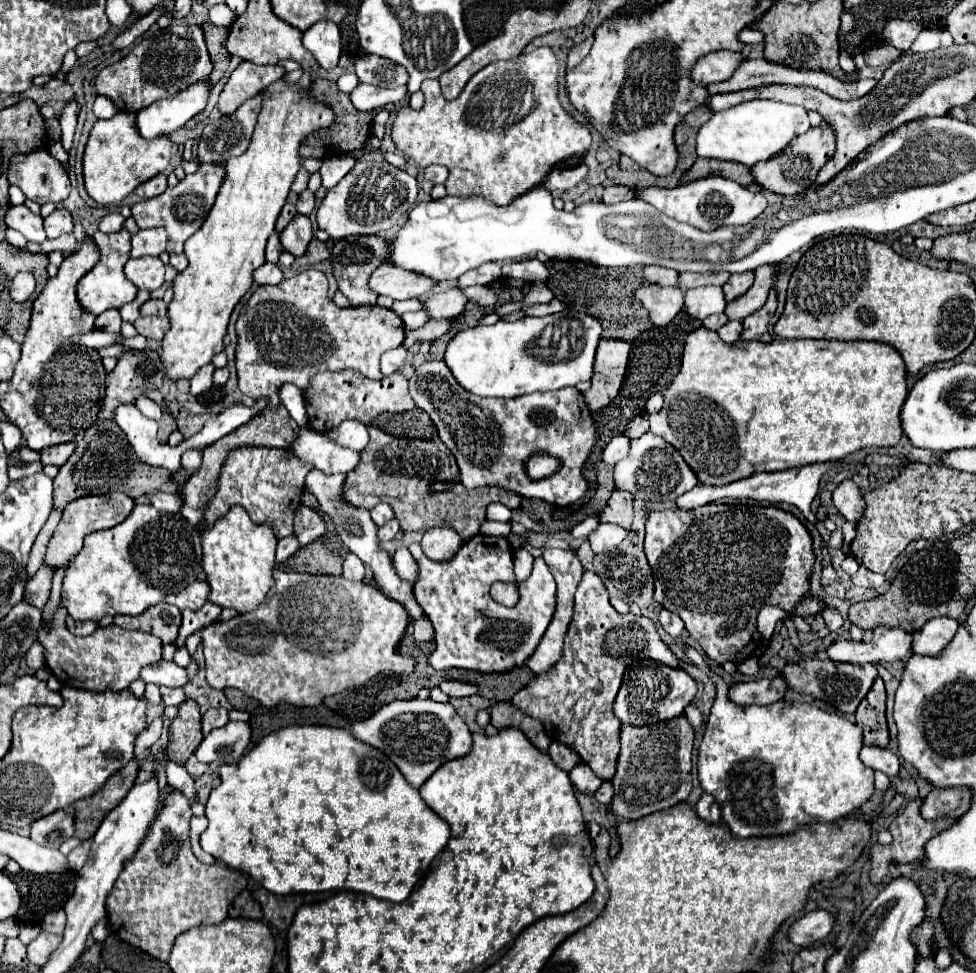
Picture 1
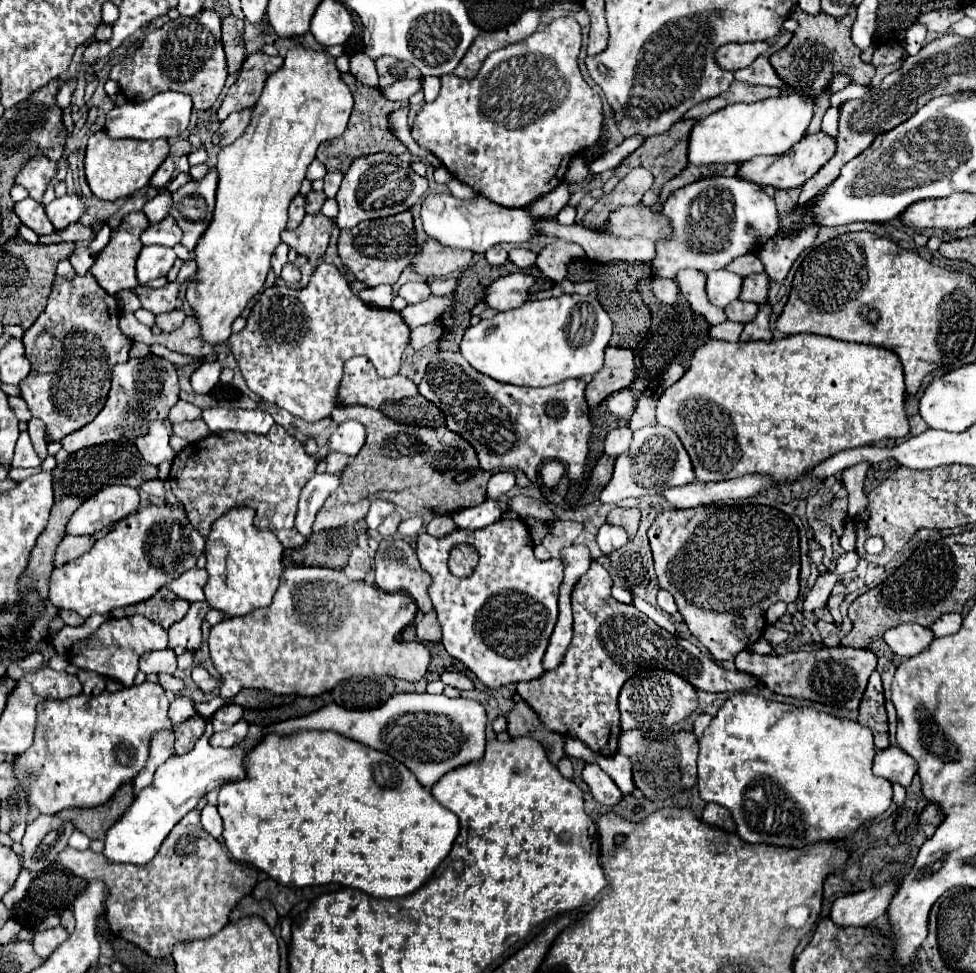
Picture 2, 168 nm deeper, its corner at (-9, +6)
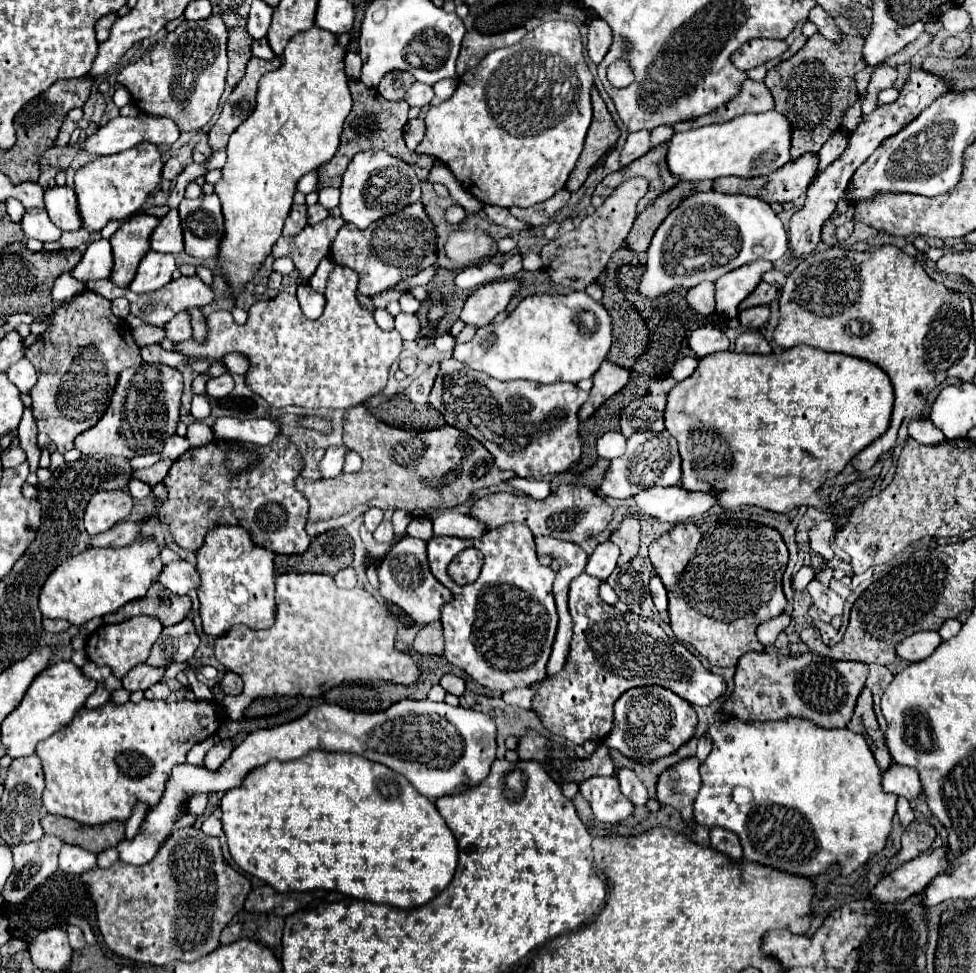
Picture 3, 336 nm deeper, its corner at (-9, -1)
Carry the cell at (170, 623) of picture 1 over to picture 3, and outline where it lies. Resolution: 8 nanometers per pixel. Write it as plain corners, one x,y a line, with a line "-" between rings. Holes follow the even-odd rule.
154,583
154,587
150,587
150,591
144,599
128,603
126,607
118,609
116,613
106,615
104,623
122,623
136,615
148,615
148,617
160,619
164,627
170,627
170,625
184,621
188,617
190,609
192,609
190,597
178,597
178,595
166,591
160,583

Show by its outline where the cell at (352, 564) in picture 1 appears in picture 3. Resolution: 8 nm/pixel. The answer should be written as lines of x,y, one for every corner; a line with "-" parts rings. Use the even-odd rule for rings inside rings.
346,567
346,569
338,571
338,573
334,575
334,581
336,581
338,587
346,587
346,589
354,587
354,585
358,583
358,579
356,579
356,569
354,569
354,567

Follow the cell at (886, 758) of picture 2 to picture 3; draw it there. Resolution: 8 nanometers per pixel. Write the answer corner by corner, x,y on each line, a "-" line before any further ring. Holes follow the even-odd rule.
892,763
884,773
882,773
882,787
886,793
902,795
908,801
918,797
920,793
920,781
918,781
918,771

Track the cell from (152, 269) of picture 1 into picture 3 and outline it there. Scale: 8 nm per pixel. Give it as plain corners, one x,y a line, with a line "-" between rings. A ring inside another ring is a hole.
148,251
144,255
144,259
140,261
138,271
136,271
136,277
128,285
128,289
134,291
134,293
150,293
150,291
156,291
156,289
164,287
166,283
170,283
174,271
176,271
174,255

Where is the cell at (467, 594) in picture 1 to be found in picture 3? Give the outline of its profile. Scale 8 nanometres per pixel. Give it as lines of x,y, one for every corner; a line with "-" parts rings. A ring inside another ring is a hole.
508,523
498,529
486,531
480,539
458,539
458,537
432,537
428,541
428,561
432,575
452,591
454,599
442,605
442,627
444,627
444,639
446,649
444,657
450,665
466,671
478,685
506,693
516,687
528,687
536,681
546,679
546,661
552,651
552,641
556,635
556,605
552,595
552,583
556,579
556,573
550,567
542,567
536,559
534,549
534,535
526,525
520,523
-
466,547
474,547
484,553
484,565
478,581
472,585
456,585
446,569
448,563

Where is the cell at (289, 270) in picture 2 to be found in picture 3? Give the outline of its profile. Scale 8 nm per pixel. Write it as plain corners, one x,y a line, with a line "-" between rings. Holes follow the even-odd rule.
300,285
296,291
300,307
308,319
318,319
324,311
324,295
316,293
310,285

